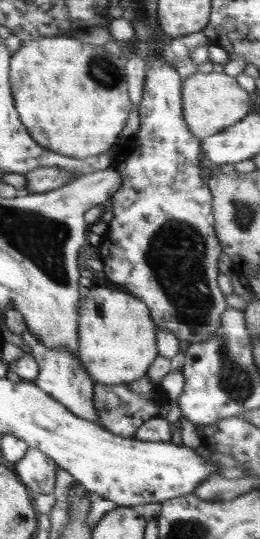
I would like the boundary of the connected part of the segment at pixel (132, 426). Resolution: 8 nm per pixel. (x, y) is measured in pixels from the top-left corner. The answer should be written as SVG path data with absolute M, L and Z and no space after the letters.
M147 374L128 384L107 385L95 383L95 407L100 413L99 424L125 438L135 437L135 433L145 422L160 416L159 409L169 403L169 397L161 385L153 381Z

